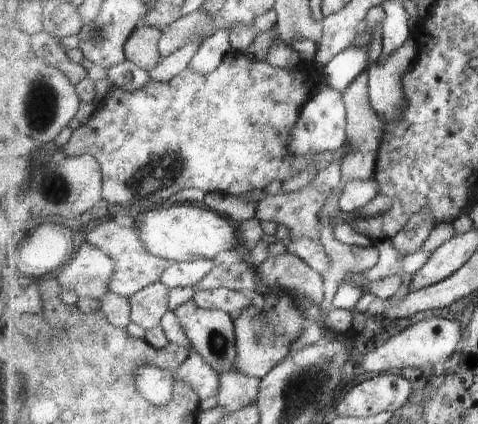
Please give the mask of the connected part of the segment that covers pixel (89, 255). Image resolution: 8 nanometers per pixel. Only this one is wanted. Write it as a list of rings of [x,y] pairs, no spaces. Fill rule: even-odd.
[[[86,241],[72,263],[56,278],[66,291],[79,294],[81,298],[104,299],[111,292],[110,281],[116,277],[118,261],[112,259],[102,247]]]

